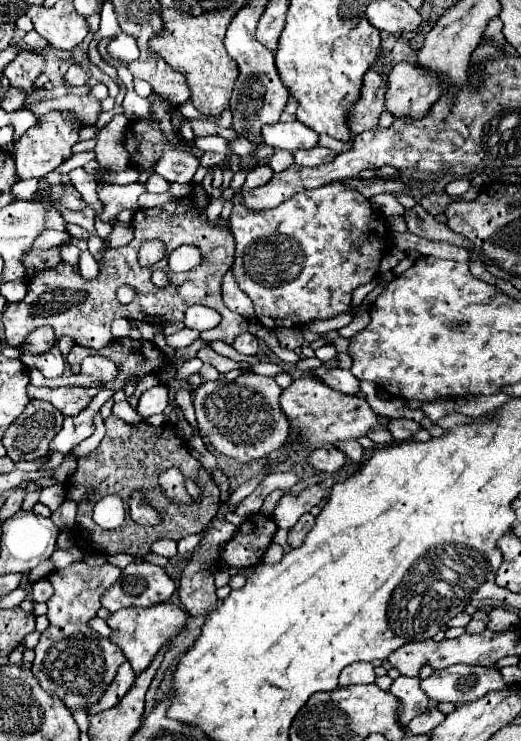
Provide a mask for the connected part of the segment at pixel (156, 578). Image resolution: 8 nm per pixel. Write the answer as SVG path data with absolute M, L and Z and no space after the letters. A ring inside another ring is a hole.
M150 562L128 564L120 580L102 594L100 602L108 612L116 612L128 606L154 606L166 602L176 590L174 580L164 572L164 568Z

